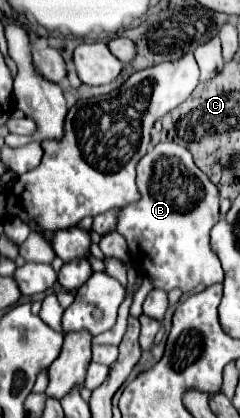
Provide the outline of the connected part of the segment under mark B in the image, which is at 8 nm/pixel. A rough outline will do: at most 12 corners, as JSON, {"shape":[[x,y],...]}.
{"shape":[[176,142],[136,166],[116,232],[152,286],[222,284],[218,188]]}

